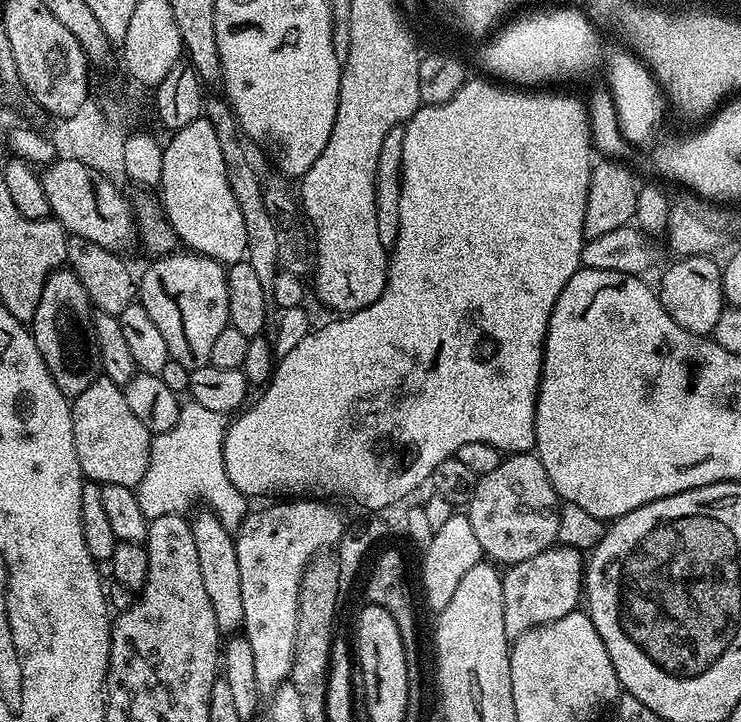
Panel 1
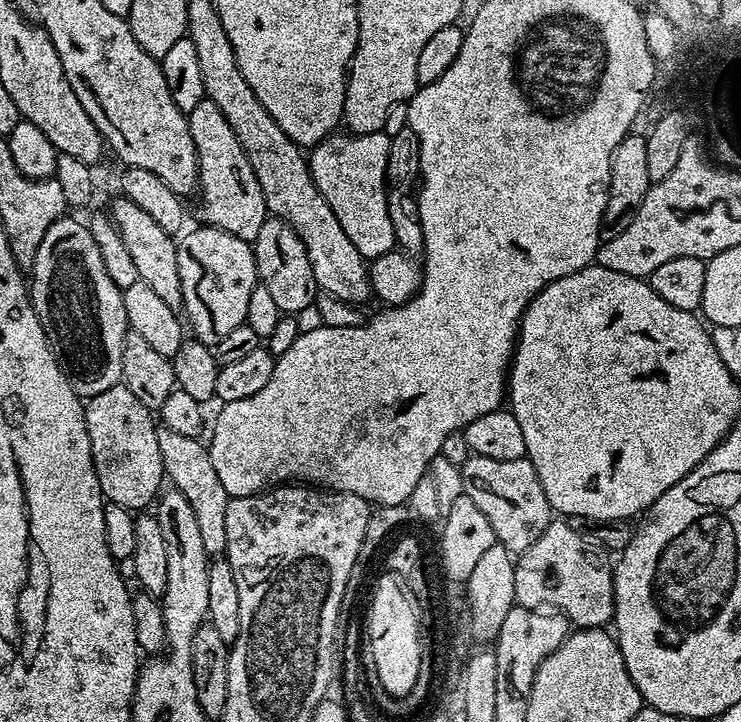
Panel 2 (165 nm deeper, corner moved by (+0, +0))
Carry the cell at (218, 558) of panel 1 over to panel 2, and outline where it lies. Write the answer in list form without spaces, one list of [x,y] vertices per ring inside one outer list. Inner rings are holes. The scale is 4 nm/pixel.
[[[163,426],[157,427],[156,433],[167,483],[175,491],[186,494],[186,502],[190,502],[190,507],[194,509],[194,518],[198,521],[202,546],[206,546],[209,557],[219,557],[228,546],[226,506],[230,497],[226,486],[222,486],[222,481],[218,479],[218,473],[214,471],[214,462],[210,462],[207,443],[203,439],[178,434]]]

